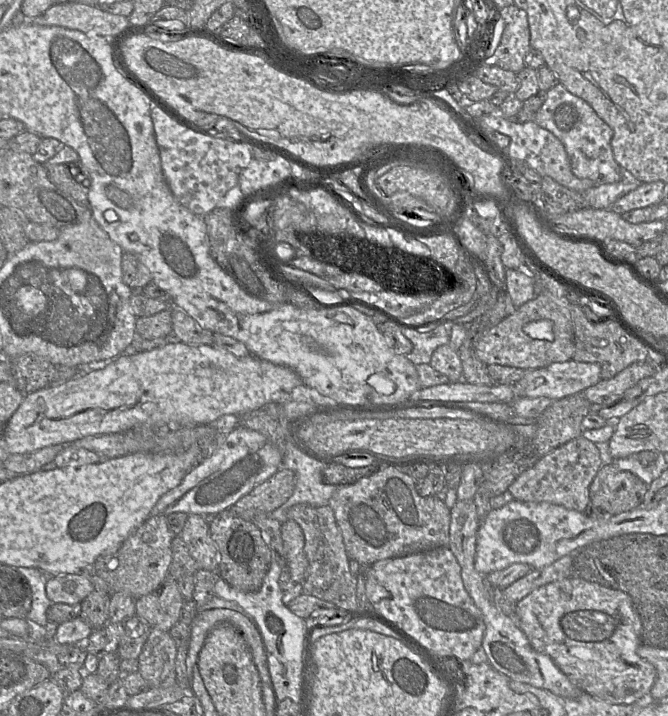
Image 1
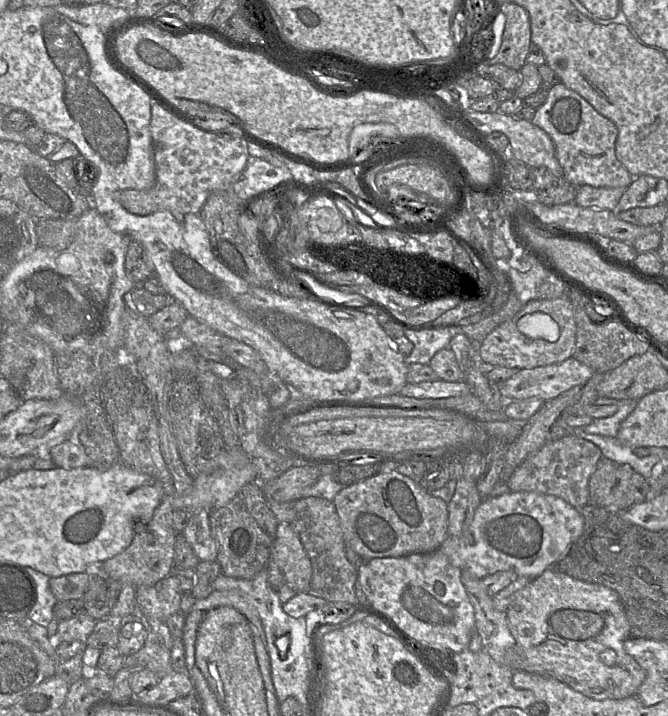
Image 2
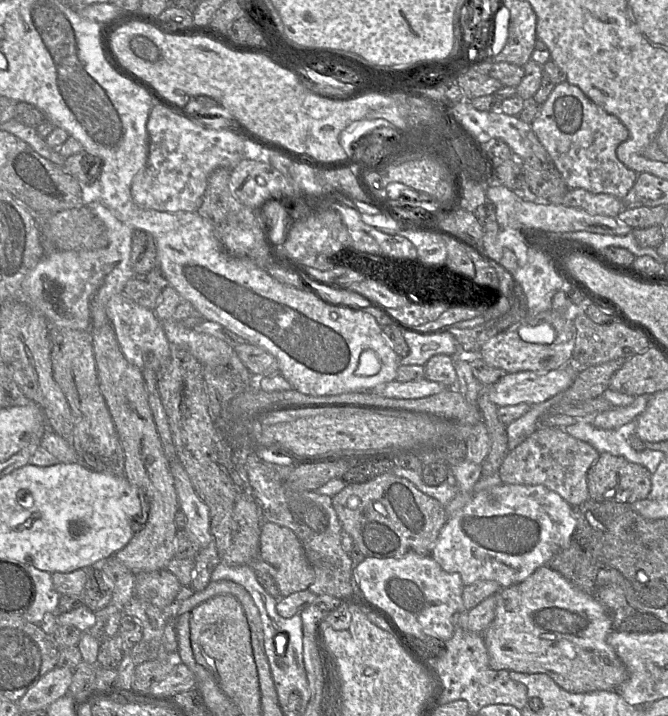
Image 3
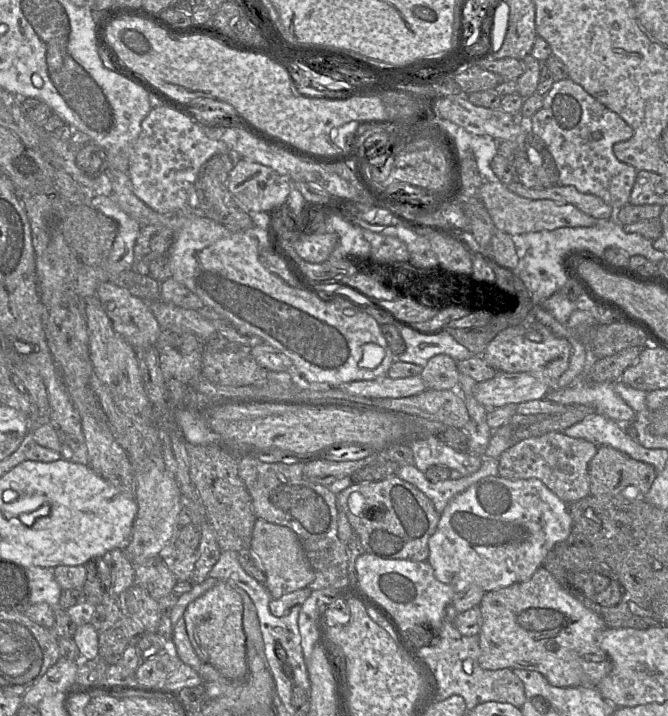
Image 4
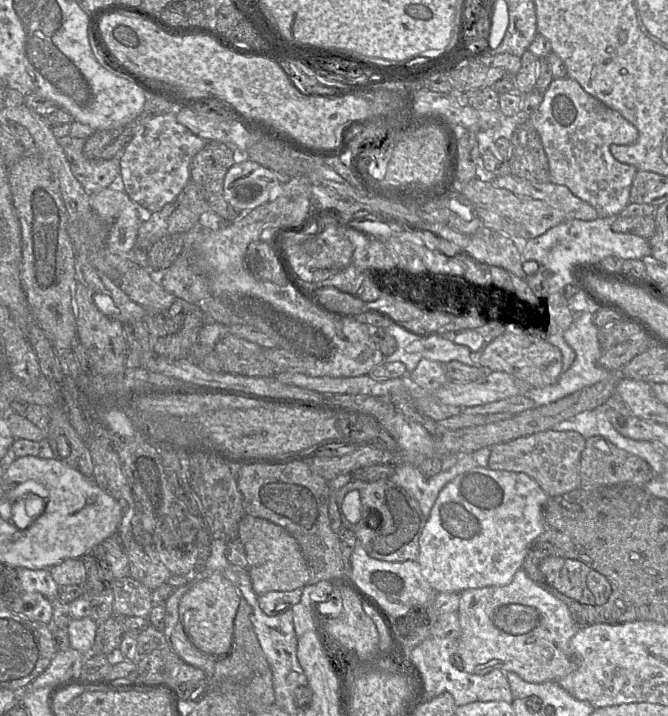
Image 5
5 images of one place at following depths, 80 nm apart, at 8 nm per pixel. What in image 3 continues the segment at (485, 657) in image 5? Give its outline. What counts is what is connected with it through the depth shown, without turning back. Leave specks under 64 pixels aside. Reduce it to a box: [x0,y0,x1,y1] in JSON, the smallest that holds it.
[484,565,628,693]

